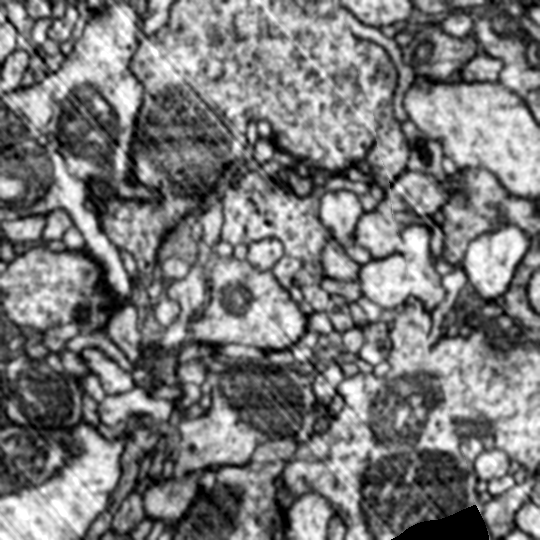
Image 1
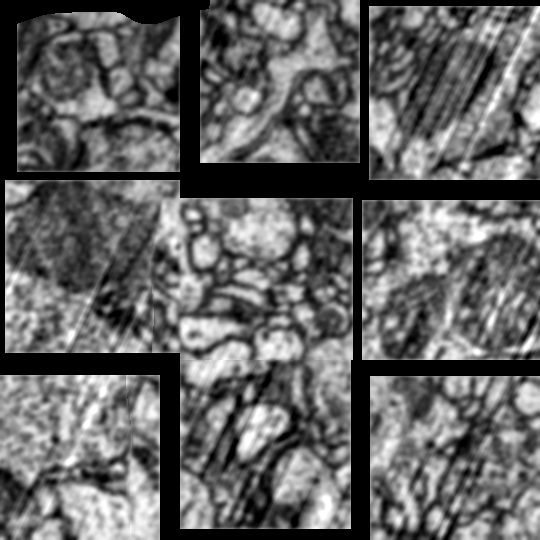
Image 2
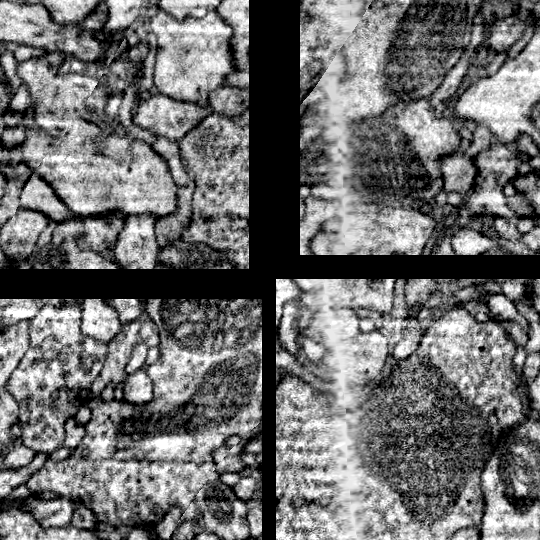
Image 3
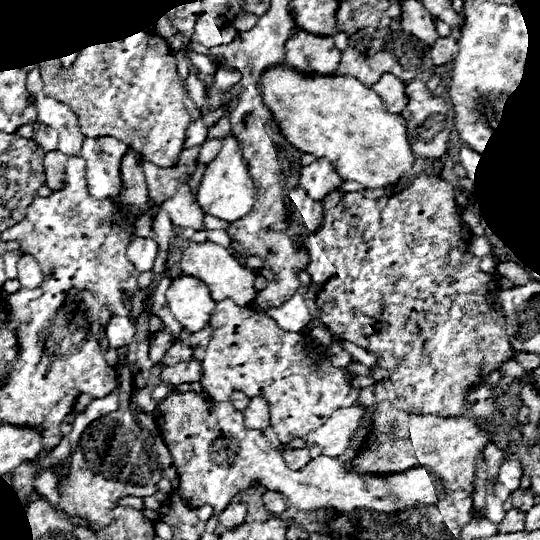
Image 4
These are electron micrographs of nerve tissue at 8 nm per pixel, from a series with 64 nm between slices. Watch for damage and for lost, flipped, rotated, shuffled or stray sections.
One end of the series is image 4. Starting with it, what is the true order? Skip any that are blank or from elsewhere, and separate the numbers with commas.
4, 1, 2, 3

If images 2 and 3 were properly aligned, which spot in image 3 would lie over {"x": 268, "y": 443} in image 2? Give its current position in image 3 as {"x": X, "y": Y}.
{"x": 110, "y": 6}

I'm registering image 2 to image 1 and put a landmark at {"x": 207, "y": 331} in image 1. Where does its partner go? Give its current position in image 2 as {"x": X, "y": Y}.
{"x": 282, "y": 129}

